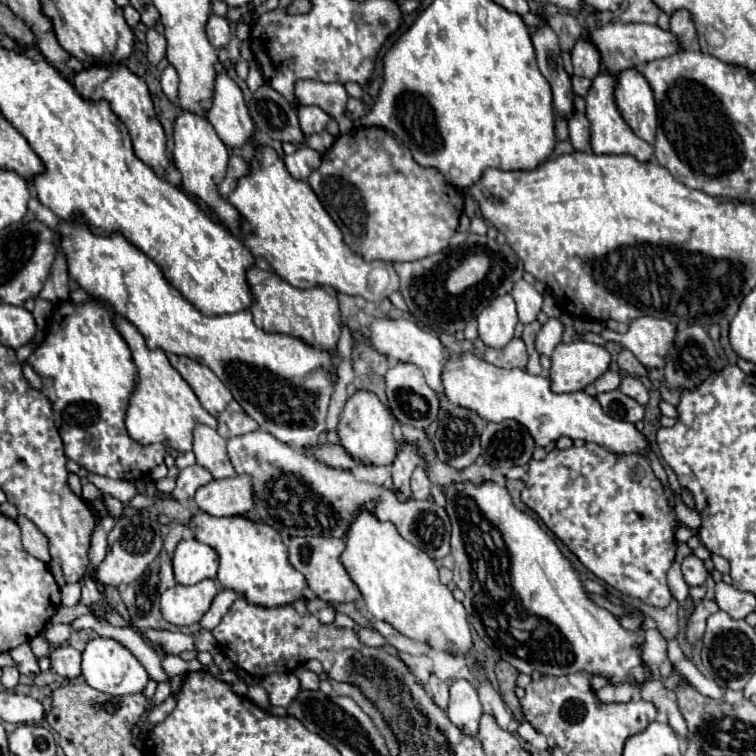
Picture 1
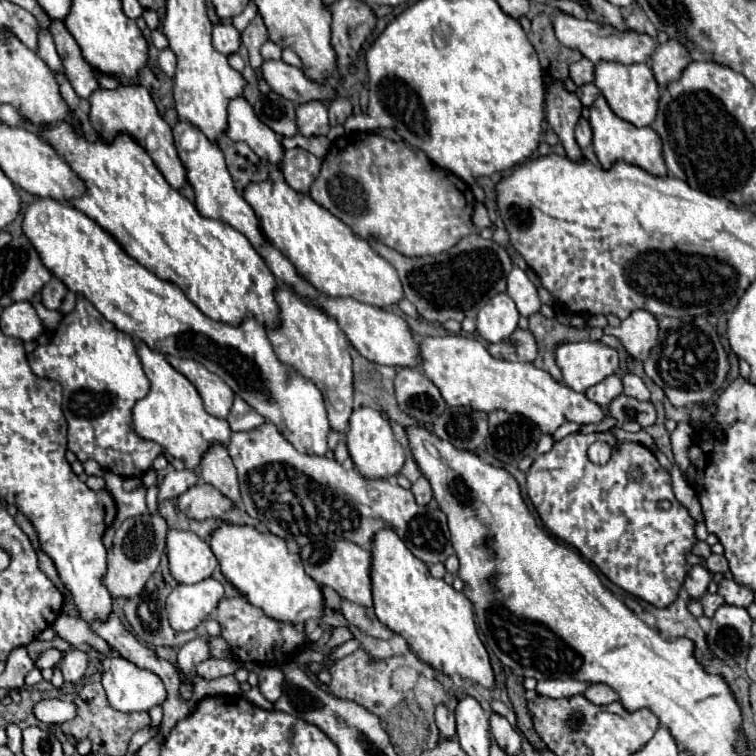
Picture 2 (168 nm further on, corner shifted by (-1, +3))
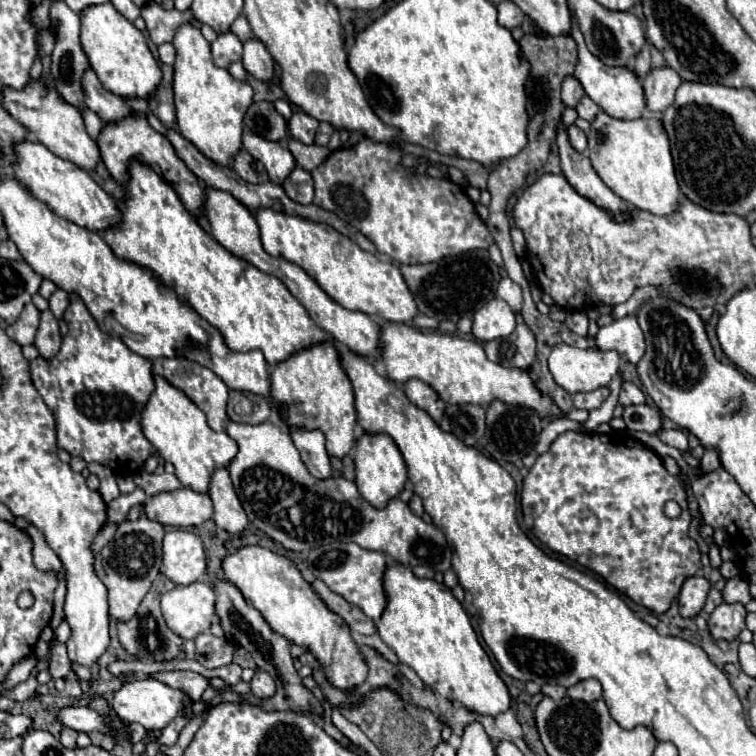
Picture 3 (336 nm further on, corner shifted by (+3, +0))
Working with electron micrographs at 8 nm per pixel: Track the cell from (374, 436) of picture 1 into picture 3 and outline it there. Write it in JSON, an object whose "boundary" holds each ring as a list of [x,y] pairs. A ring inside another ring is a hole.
{"boundary":[[[363,434],[355,446],[355,484],[361,496],[375,508],[387,506],[391,498],[397,498],[407,482],[407,466],[397,444],[387,434]]]}

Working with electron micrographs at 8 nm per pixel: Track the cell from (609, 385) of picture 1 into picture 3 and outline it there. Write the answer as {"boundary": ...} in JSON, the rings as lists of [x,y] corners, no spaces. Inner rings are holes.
{"boundary":[[[597,388],[597,390],[591,390],[591,392],[575,394],[573,404],[575,404],[575,408],[591,412],[591,410],[599,408],[607,396],[609,396],[609,388]]]}

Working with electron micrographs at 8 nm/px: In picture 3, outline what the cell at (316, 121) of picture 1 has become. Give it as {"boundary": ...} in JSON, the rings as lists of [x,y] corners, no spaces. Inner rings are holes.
{"boundary":[[[297,110],[297,112],[293,112],[293,116],[289,120],[289,134],[303,144],[313,144],[317,126],[319,126],[319,122],[313,116]]]}

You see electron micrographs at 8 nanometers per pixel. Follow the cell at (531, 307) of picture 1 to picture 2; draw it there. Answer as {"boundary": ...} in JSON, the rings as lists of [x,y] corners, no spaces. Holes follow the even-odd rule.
{"boundary":[[[513,265],[513,271],[507,277],[507,293],[517,305],[517,311],[523,317],[529,317],[539,311],[541,301],[537,295],[537,287],[529,281],[525,271],[521,271],[517,265]]]}

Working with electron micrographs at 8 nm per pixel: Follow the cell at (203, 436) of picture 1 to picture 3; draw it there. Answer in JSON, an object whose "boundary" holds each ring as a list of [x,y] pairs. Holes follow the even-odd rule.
{"boundary":[[[223,468],[215,470],[211,488],[209,488],[209,496],[215,506],[213,520],[221,530],[225,530],[229,534],[241,534],[249,526],[247,514],[233,490],[227,470],[223,470]]]}

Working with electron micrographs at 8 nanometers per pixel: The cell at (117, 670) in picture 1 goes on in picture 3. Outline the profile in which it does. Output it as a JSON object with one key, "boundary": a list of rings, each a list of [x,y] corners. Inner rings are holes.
{"boundary":[[[143,678],[143,680],[133,680],[133,682],[123,684],[123,688],[115,692],[113,708],[121,720],[137,722],[137,724],[145,726],[145,730],[163,730],[179,714],[193,718],[193,708],[191,708],[189,696],[181,690],[165,686],[163,682],[159,682],[155,678]]]}

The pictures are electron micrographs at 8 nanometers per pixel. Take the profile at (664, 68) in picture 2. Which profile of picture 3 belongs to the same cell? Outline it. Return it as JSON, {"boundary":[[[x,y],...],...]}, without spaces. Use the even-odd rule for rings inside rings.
{"boundary":[[[657,68],[651,70],[645,78],[645,104],[651,112],[665,112],[675,98],[677,86],[681,86],[681,78],[671,68]]]}

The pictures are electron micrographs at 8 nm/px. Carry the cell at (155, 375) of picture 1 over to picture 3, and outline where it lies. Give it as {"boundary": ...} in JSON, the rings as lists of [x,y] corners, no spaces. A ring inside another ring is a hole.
{"boundary":[[[155,374],[155,392],[143,410],[143,434],[157,448],[157,452],[175,466],[175,474],[183,488],[207,494],[215,470],[227,468],[237,456],[237,442],[227,432],[213,432],[207,426],[205,414],[163,376]]]}

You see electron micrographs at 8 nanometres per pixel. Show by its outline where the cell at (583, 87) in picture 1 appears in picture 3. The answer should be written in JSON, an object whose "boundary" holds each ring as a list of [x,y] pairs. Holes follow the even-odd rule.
{"boundary":[[[583,96],[583,100],[577,104],[577,114],[581,118],[585,118],[587,122],[593,122],[593,118],[601,112],[601,108],[589,98],[589,96]]]}

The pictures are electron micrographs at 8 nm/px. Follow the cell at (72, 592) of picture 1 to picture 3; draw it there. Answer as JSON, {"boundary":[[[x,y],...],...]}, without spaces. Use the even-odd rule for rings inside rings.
{"boundary":[[[141,516],[139,520],[125,520],[117,526],[107,546],[99,552],[101,562],[95,562],[93,568],[107,588],[111,618],[119,622],[127,622],[129,618],[133,618],[133,614],[137,614],[137,606],[149,592],[153,580],[159,576],[163,534],[165,534],[163,526],[145,516]]]}

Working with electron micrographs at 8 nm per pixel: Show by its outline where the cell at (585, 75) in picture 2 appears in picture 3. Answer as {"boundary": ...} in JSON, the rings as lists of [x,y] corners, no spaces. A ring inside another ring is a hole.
{"boundary":[[[573,76],[565,78],[563,90],[561,90],[561,100],[563,100],[563,104],[569,106],[569,108],[575,108],[577,102],[579,102],[583,96],[585,96],[585,92],[583,92],[581,84],[579,84]]]}

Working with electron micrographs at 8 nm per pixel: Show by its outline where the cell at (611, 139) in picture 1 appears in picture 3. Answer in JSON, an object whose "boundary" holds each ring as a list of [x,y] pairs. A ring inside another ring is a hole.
{"boundary":[[[599,112],[591,122],[589,132],[589,160],[599,178],[623,200],[637,210],[647,210],[655,216],[669,216],[679,210],[683,194],[677,186],[669,136],[661,126],[661,118],[619,120]]]}

